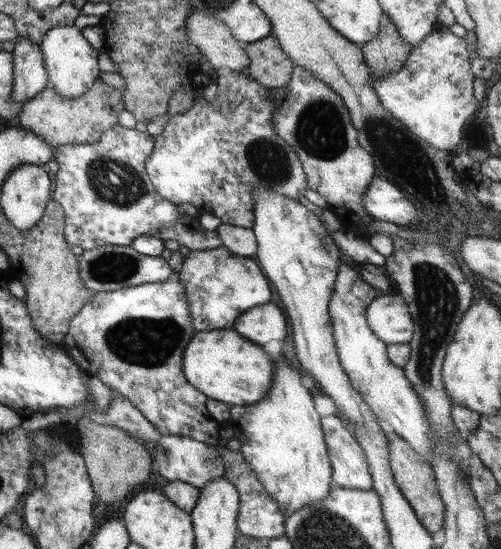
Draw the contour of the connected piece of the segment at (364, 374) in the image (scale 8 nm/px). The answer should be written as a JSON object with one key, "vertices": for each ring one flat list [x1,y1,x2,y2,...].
{"vertices":[[341,261,327,306,339,361,343,371,348,375,351,387,360,393,363,401,369,405,378,419,389,430,407,440,407,443,420,453,425,461,431,463,432,429,427,419,428,413,424,413,423,402,406,378,404,368,391,363,386,352,387,344,371,331,366,320,367,306,376,297,375,288,369,285,353,266]]}

